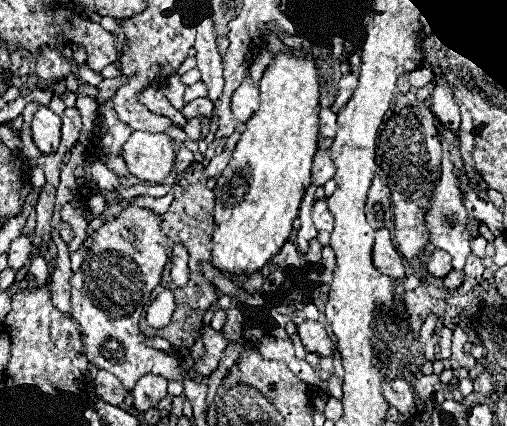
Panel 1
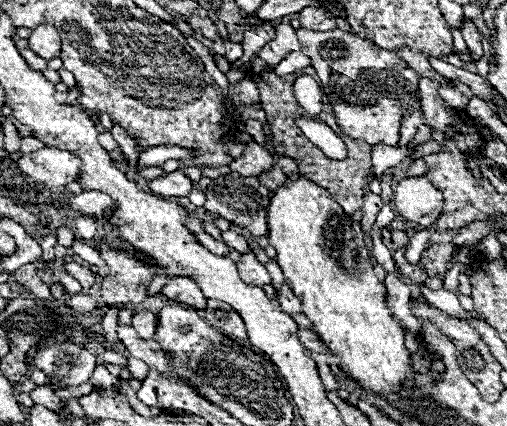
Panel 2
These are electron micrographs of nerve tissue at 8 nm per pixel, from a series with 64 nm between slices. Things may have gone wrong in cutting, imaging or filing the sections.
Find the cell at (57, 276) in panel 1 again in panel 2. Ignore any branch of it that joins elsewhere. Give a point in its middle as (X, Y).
(418, 62)

